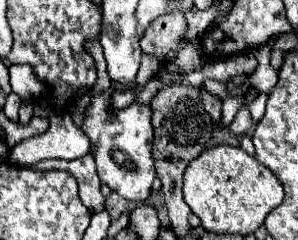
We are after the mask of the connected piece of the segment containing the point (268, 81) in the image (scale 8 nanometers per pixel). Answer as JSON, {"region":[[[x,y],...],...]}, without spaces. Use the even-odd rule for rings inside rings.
{"region":[[[265,44],[260,49],[254,49],[254,53],[256,53],[256,59],[258,59],[258,69],[254,71],[254,75],[252,75],[252,85],[254,87],[258,87],[258,91],[260,93],[270,93],[272,91],[272,87],[276,85],[276,81],[278,81],[278,73],[270,67],[270,63],[268,63],[268,59],[270,59],[272,48]],[[260,51],[263,51],[262,57],[260,57]]]}

